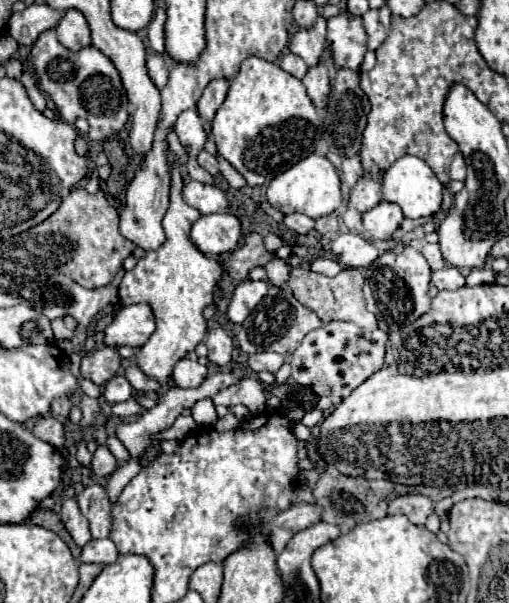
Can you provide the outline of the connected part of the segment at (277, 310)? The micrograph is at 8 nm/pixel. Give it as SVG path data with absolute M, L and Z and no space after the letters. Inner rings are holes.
M274 285L268 289L268 293L262 297L260 305L250 313L248 321L244 321L244 325L240 325L236 329L236 341L242 353L262 353L262 351L276 351L276 353L292 353L302 339L318 329L322 325L322 321L318 319L318 315L304 307L290 289L276 289Z

